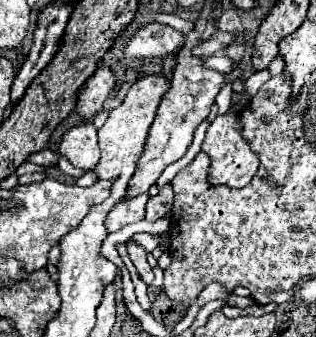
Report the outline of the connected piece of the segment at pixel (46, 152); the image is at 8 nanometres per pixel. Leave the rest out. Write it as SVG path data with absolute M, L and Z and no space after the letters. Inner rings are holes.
M41 149L39 153L31 155L31 157L29 157L29 161L31 161L31 163L37 163L37 165L51 167L51 165L57 165L57 157L59 157L59 153L57 153L57 151L51 151L51 149Z

